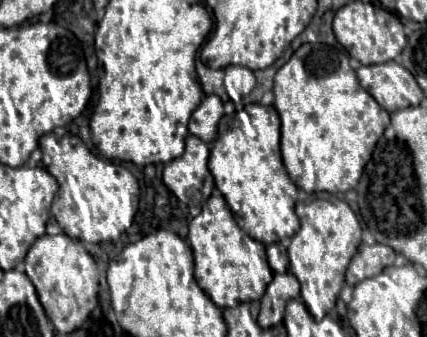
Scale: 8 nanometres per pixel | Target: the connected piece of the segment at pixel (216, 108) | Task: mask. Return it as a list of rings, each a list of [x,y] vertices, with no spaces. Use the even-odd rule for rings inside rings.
[[[214,94],[204,96],[202,104],[194,110],[190,122],[188,122],[188,130],[190,134],[198,136],[204,142],[212,142],[216,138],[216,130],[218,130],[218,120],[222,118],[224,108],[222,108],[222,100]]]

